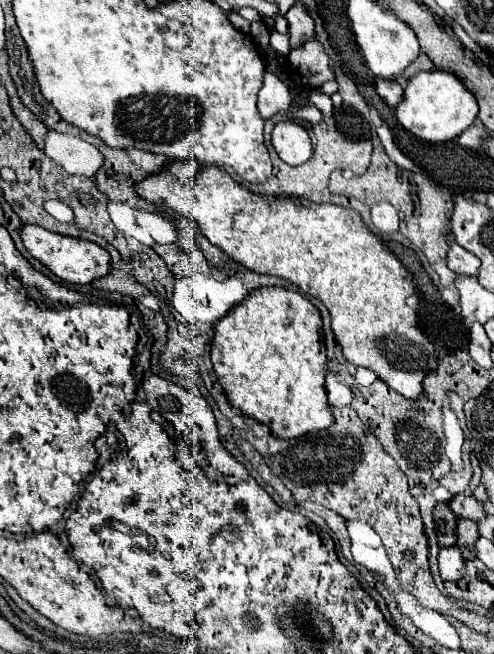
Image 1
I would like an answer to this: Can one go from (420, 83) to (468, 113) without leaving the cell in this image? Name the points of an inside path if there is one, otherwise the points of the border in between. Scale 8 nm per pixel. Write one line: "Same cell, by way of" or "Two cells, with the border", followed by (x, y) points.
Same cell, by way of (442, 102)

